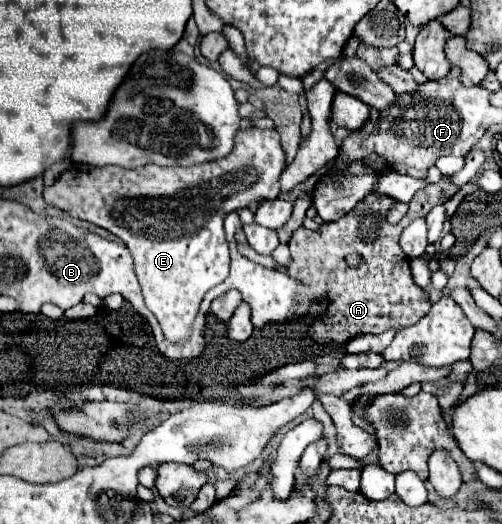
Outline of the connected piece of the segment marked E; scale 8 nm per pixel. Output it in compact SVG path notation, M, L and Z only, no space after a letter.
M246 128L234 136L234 152L220 160L202 162L194 166L172 166L164 168L158 164L146 164L140 168L118 168L118 166L90 166L72 164L48 190L44 198L66 210L72 218L92 222L114 236L118 236L134 258L134 272L142 286L142 296L146 306L158 318L166 340L182 342L190 338L192 322L198 314L204 294L220 284L228 276L230 256L224 238L224 218L228 212L258 204L268 198L278 196L278 178L284 170L284 152L280 146L280 136L276 130Z

